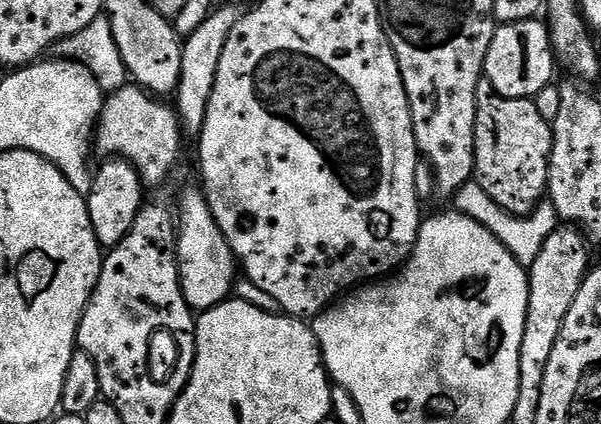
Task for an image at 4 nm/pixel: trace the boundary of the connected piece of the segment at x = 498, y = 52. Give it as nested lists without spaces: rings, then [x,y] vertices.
[[[539,19],[499,25],[493,35],[493,43],[489,43],[483,64],[485,79],[496,93],[513,99],[535,98],[537,91],[556,80],[555,69],[557,62],[555,50],[551,48],[551,37],[547,33],[546,24]]]

